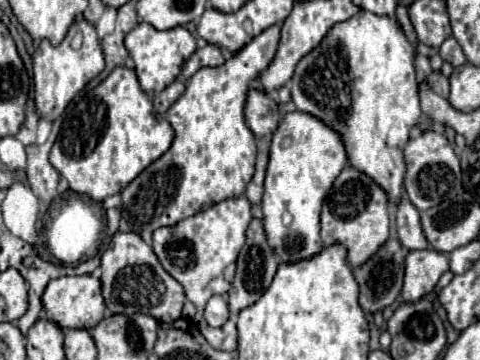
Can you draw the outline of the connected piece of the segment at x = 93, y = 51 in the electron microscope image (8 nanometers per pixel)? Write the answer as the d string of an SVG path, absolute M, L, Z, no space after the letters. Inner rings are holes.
M79 19L71 25L67 37L61 41L61 45L53 47L49 41L41 41L37 51L33 53L33 81L35 81L35 109L39 119L43 121L55 121L69 105L69 101L101 71L105 69L101 43L97 39L95 27L89 25L85 19ZM75 33L83 33L83 45L79 49L71 49L71 39Z

